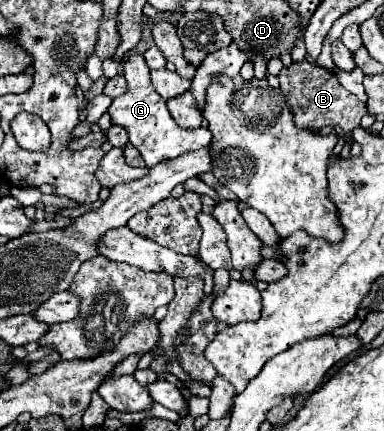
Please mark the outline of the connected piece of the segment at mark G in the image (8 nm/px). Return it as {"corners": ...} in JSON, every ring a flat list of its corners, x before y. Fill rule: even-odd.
{"corners":[[134,53,124,63,124,77,128,81,128,89,124,95,116,97,108,109,112,117,112,125,120,125,128,131,128,141,140,151,142,159,146,161,146,167,154,167,156,163,164,159,174,159,182,153,198,151,210,145,212,135,206,127,196,129,182,129,174,123,166,101,154,91,150,83,150,69,146,67,146,61,142,55]]}

